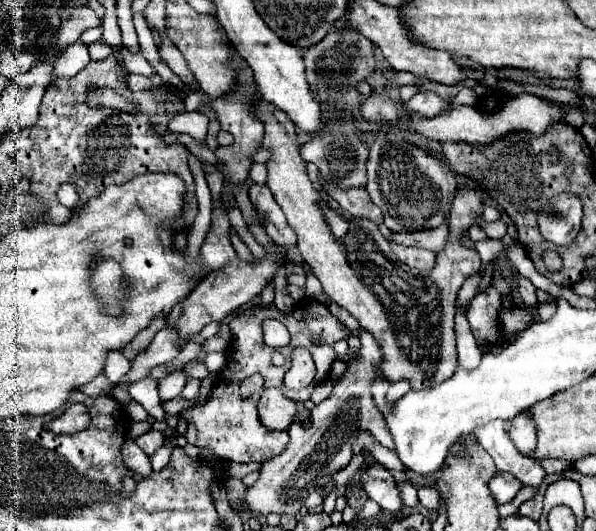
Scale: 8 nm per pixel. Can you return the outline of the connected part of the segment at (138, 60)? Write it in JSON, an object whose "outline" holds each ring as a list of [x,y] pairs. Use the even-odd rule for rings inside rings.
{"outline":[[[123,46],[119,49],[119,53],[124,58],[124,63],[129,64],[129,66],[125,67],[130,74],[140,74],[147,77],[156,74],[154,68],[148,64],[141,53],[134,54],[129,50],[126,50]]]}

